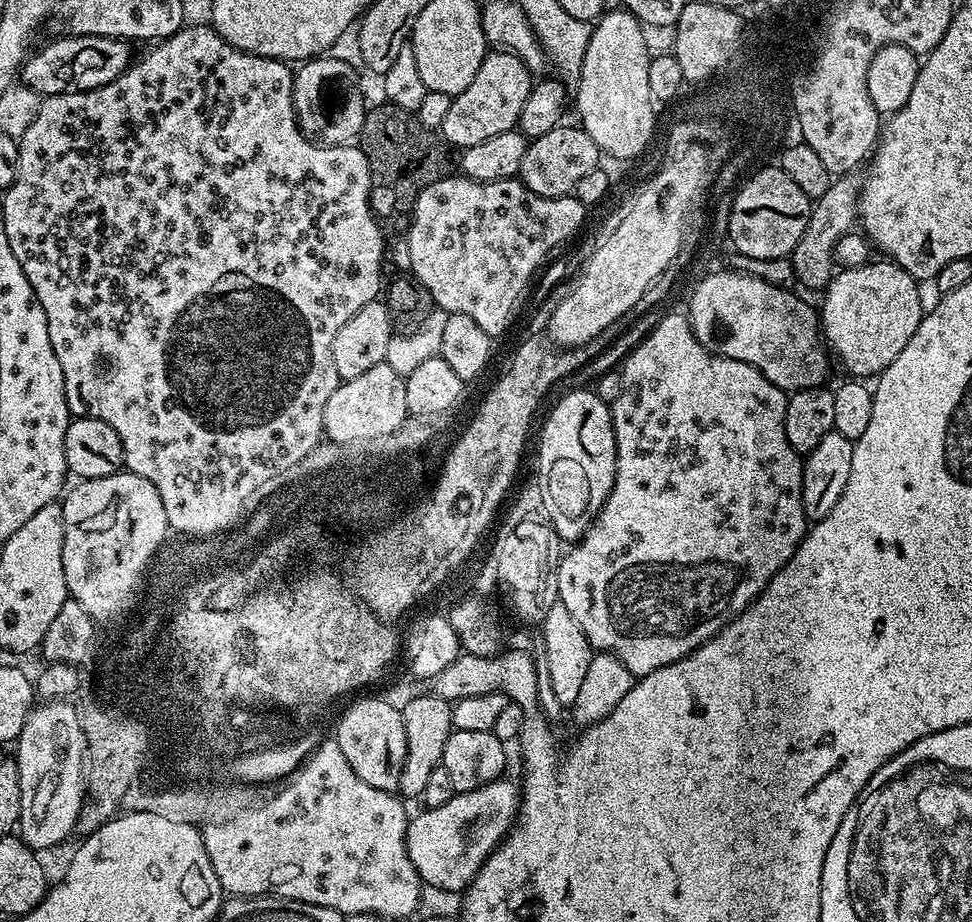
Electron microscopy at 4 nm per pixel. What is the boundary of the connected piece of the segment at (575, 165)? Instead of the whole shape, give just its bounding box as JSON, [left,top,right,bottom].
[519,127,601,196]

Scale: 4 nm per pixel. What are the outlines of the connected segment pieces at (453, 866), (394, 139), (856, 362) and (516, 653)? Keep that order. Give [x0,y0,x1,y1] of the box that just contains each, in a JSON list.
[[404,778,518,893],[362,107,442,221],[823,258,926,378],[432,650,543,710]]

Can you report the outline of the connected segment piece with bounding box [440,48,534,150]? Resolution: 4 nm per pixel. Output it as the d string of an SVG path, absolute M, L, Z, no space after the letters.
M498 48L489 51L479 67L478 74L466 90L453 97L449 113L443 119L441 135L459 149L466 149L497 134L513 131L519 123L522 107L526 104L534 78L530 76L529 65L514 52Z

